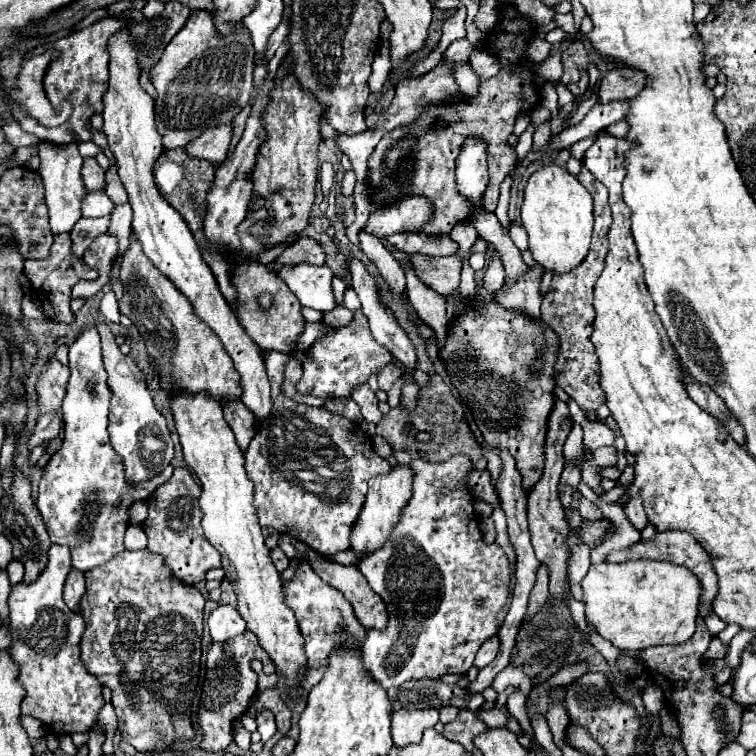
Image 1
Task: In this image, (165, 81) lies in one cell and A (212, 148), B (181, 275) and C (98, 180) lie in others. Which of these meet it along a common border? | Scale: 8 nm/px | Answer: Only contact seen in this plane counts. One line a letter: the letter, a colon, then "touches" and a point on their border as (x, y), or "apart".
A: touches (206, 130)
B: touches (156, 126)
C: apart

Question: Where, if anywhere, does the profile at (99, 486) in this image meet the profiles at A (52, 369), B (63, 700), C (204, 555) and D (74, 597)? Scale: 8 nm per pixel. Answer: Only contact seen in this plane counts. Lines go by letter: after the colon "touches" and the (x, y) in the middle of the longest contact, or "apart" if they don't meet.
A: touches (66, 386)
B: touches (69, 550)
C: touches (160, 484)
D: touches (78, 569)

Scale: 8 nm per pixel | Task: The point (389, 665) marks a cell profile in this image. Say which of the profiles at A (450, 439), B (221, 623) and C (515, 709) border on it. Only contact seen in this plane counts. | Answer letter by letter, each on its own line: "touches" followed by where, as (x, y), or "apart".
A: touches (447, 459)
B: apart
C: apart

